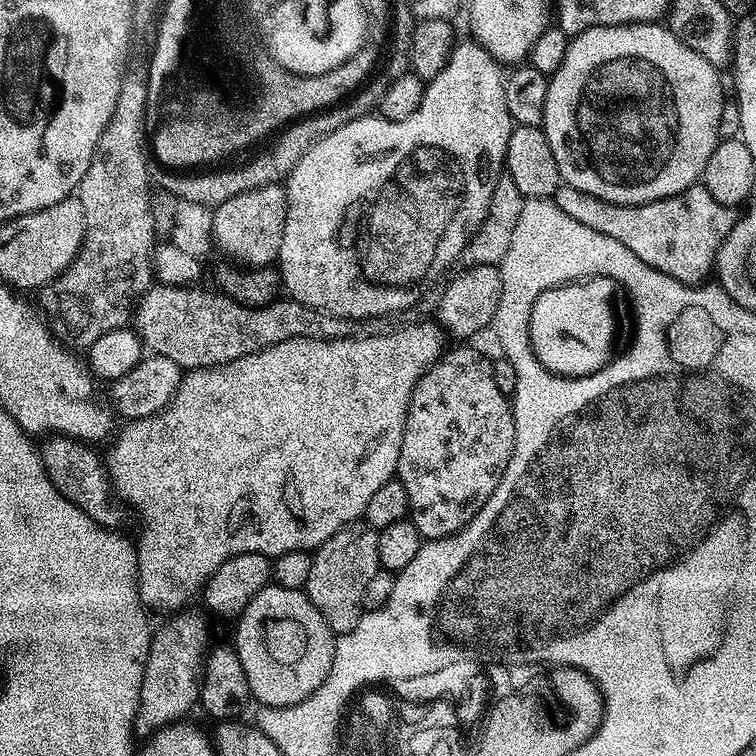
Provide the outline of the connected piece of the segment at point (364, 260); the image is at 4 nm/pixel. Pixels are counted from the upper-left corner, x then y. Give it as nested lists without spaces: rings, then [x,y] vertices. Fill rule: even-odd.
[[[467,39],[461,44],[459,41],[453,47],[448,65],[434,79],[427,81],[422,102],[418,110],[410,114],[410,118],[402,122],[390,122],[370,115],[358,118],[354,122],[346,122],[346,126],[338,126],[334,134],[326,134],[318,143],[310,146],[310,150],[302,154],[298,166],[294,166],[294,170],[286,177],[288,209],[282,230],[278,271],[283,291],[291,299],[302,302],[319,312],[328,312],[331,316],[368,322],[371,321],[371,316],[384,316],[387,312],[404,312],[407,308],[414,307],[427,294],[428,288],[435,286],[436,279],[455,260],[459,261],[463,257],[465,246],[472,239],[472,235],[480,229],[484,219],[488,217],[490,198],[494,198],[494,186],[505,171],[504,155],[514,127],[510,110],[506,110],[501,65],[483,45],[477,43],[475,39]]]

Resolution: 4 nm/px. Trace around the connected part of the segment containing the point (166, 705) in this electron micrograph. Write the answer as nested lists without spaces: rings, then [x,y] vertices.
[[[181,611],[173,615],[152,634],[152,645],[146,658],[146,670],[140,691],[140,709],[136,712],[134,732],[137,737],[153,736],[161,728],[185,719],[200,698],[198,681],[202,676],[202,665],[206,659],[208,624],[196,612]]]

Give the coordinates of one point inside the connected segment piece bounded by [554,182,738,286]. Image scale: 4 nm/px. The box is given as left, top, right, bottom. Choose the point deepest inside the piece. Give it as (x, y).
(680, 234)

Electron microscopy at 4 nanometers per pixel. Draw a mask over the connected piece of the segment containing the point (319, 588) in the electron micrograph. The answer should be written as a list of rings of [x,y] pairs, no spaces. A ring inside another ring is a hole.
[[[363,522],[346,525],[312,552],[310,582],[306,591],[310,602],[318,606],[322,618],[326,618],[330,630],[337,637],[345,636],[354,630],[354,626],[358,626],[360,617],[365,613],[362,593],[370,583],[370,578],[374,578],[378,571],[381,571],[378,562],[378,531]]]

